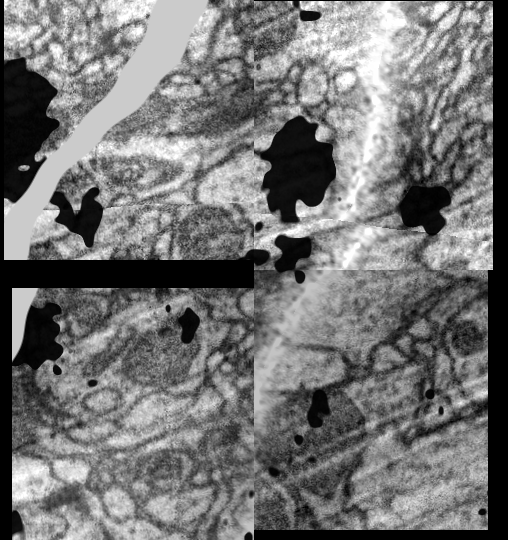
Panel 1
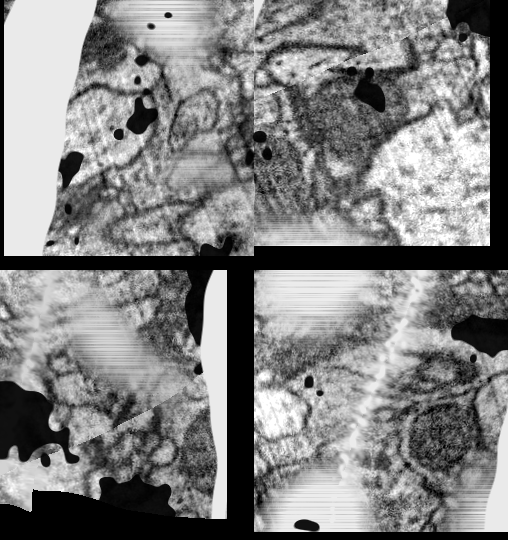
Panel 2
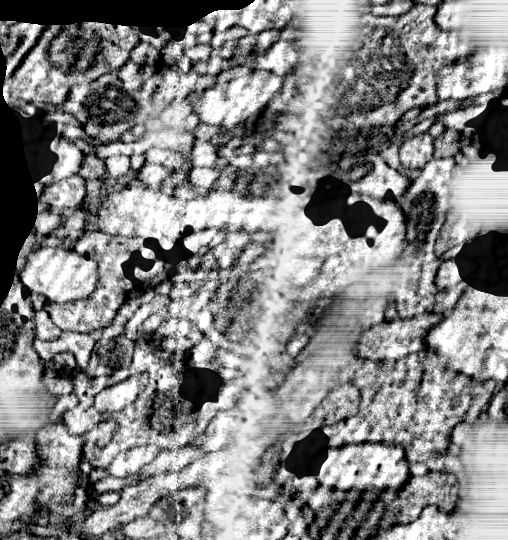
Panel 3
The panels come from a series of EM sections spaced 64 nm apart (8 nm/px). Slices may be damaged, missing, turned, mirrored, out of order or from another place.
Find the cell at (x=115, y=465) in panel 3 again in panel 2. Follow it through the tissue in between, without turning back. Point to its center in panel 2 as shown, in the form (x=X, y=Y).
(x=69, y=294)

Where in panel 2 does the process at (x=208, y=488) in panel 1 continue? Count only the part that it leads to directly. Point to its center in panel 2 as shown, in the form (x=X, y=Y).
(x=75, y=388)

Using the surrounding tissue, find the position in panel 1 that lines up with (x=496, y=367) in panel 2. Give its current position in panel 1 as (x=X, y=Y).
(x=212, y=161)

